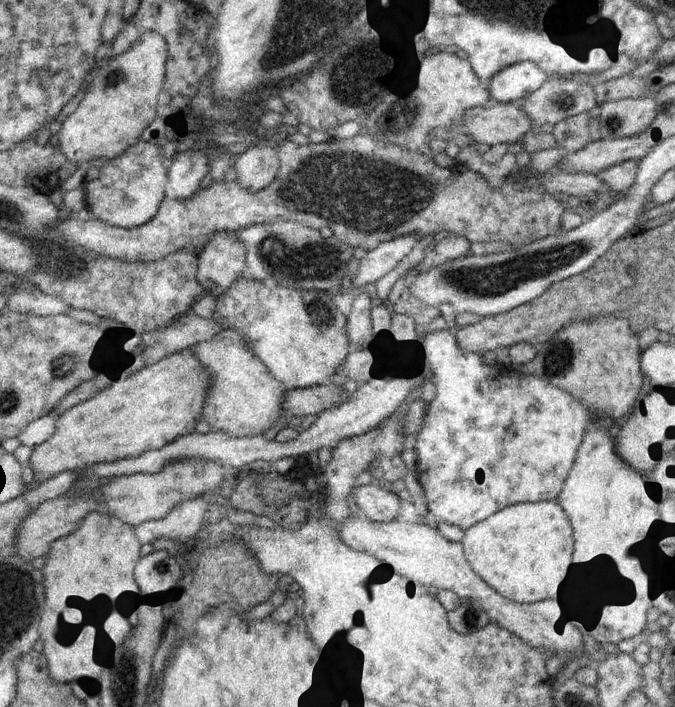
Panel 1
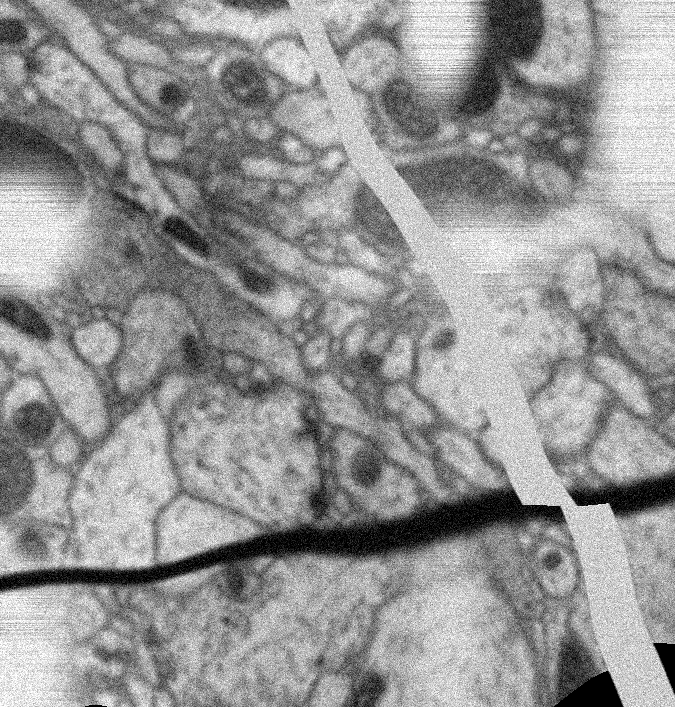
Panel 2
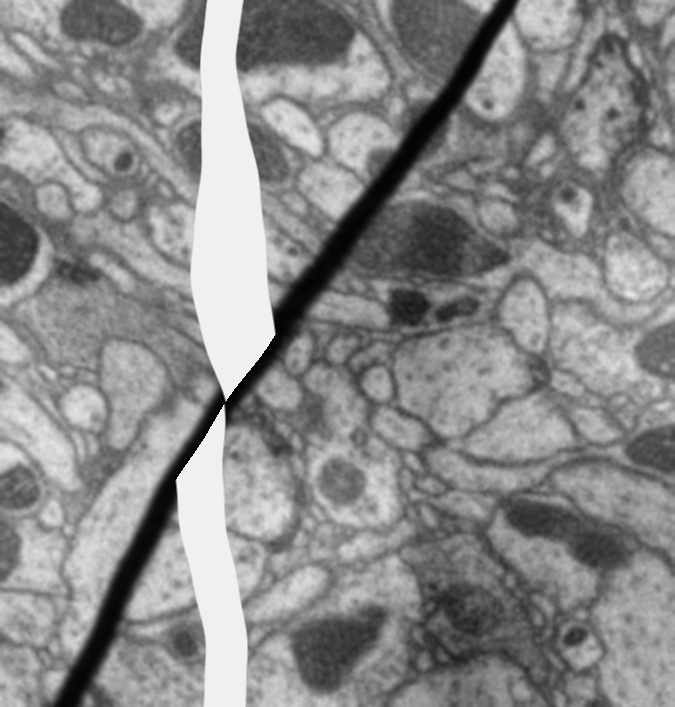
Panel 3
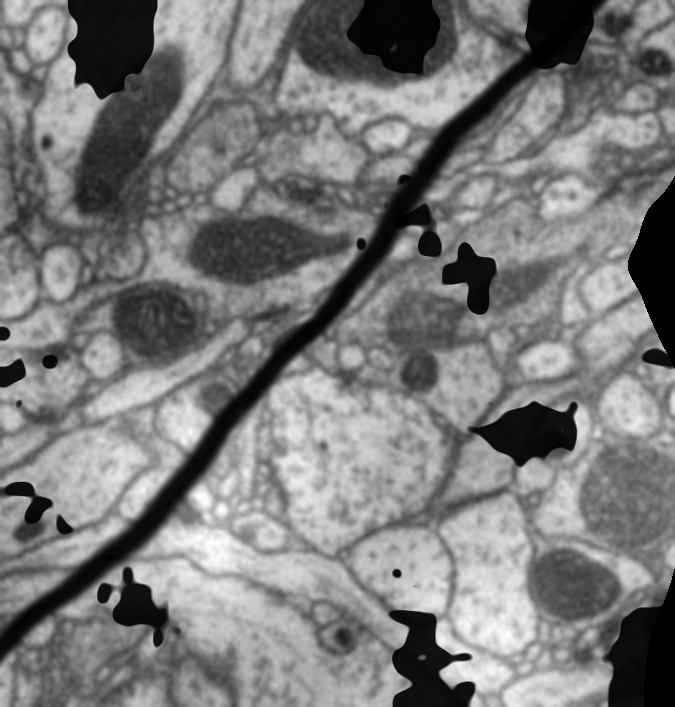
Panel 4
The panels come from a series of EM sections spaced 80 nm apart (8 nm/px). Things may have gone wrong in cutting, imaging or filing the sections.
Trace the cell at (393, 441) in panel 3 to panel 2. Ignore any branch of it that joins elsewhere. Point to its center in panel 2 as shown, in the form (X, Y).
(398, 401)

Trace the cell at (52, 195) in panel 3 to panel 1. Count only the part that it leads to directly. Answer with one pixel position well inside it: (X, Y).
(667, 188)

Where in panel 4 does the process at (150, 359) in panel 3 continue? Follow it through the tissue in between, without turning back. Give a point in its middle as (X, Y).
(459, 384)

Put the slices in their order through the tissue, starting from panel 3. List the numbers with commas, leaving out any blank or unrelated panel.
3, 2, 1, 4

